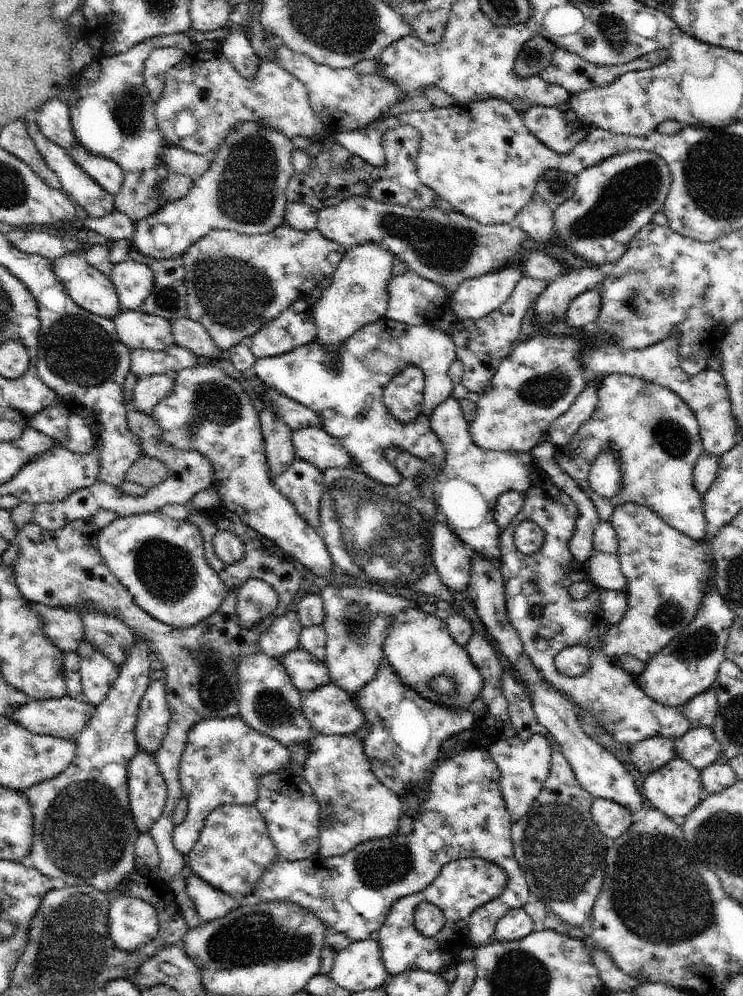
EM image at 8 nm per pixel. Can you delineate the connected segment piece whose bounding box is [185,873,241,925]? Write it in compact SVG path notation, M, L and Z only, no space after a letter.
M190 873L188 878L185 878L185 884L186 894L194 903L200 925L222 918L241 907L240 902L233 896L210 886L197 874Z

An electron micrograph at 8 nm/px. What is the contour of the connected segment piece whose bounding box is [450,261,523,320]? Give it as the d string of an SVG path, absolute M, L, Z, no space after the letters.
M517 261L506 269L464 281L451 296L452 320L479 319L500 308L521 279L522 271Z

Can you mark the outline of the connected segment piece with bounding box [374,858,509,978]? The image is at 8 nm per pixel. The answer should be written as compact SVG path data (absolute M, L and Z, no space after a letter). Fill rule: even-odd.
M475 858L458 859L443 866L436 880L426 890L394 902L384 924L374 934L390 976L393 978L407 970L418 969L442 976L450 966L456 968L461 952L471 946L468 930L471 914L482 906L482 902L488 903L498 898L509 885L508 879L508 873L493 862ZM421 902L432 903L443 910L444 928L433 937L425 937L415 927L414 913Z

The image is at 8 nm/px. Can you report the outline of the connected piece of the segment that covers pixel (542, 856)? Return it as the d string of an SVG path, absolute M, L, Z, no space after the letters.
M550 738L551 743L551 767L549 770L549 775L547 779L544 781L542 790L540 794L536 797L534 804L530 807L530 810L518 821L513 823L511 828L511 839L515 848L515 857L516 860L520 863L520 868L524 871L524 876L527 878L527 883L532 894L532 899L542 899L546 904L546 907L549 908L550 911L558 914L560 918L566 921L568 924L572 926L581 927L584 922L586 922L586 918L588 918L588 914L590 914L592 907L594 906L596 897L600 892L602 883L604 882L605 877L605 868L606 861L605 856L607 854L606 846L604 846L604 835L602 831L598 828L598 825L594 822L592 818L590 809L592 803L594 802L595 796L592 796L589 792L584 790L583 786L580 786L580 783L577 781L575 777L574 771L568 762L568 759L562 754L560 745L556 739Z

